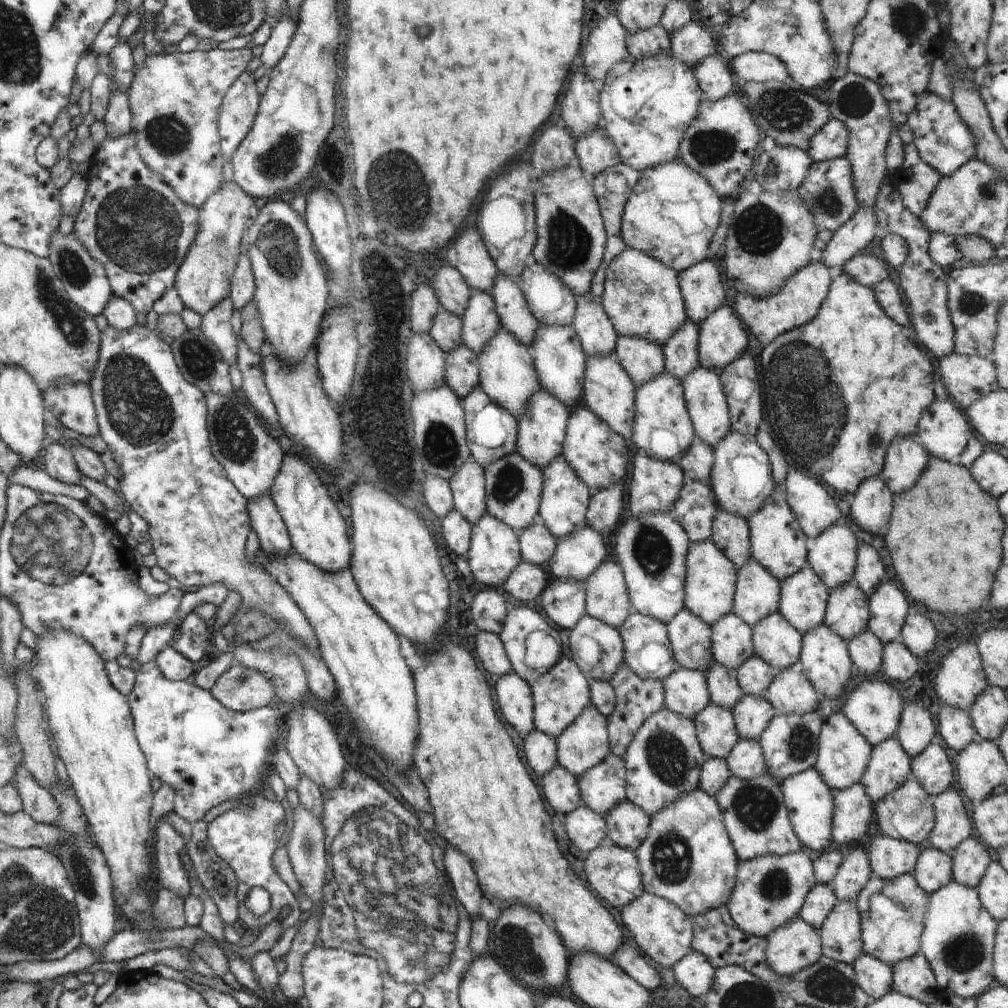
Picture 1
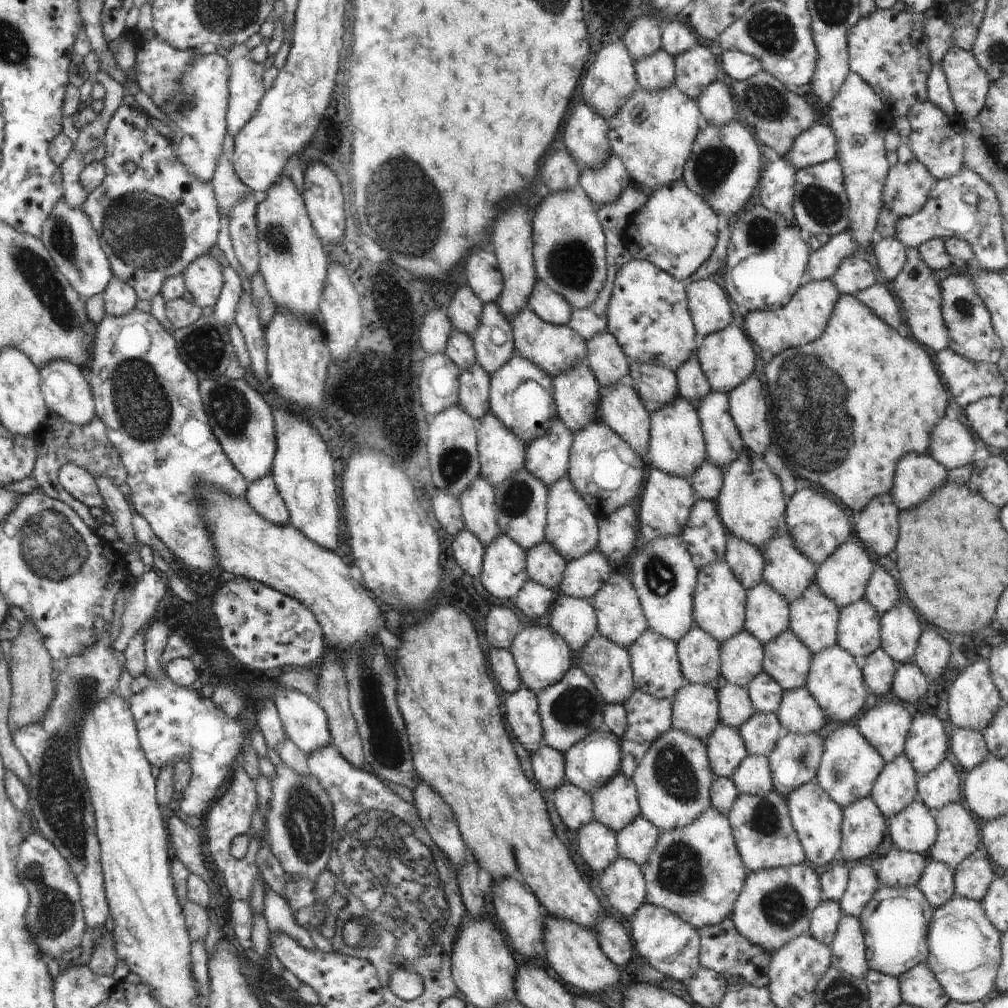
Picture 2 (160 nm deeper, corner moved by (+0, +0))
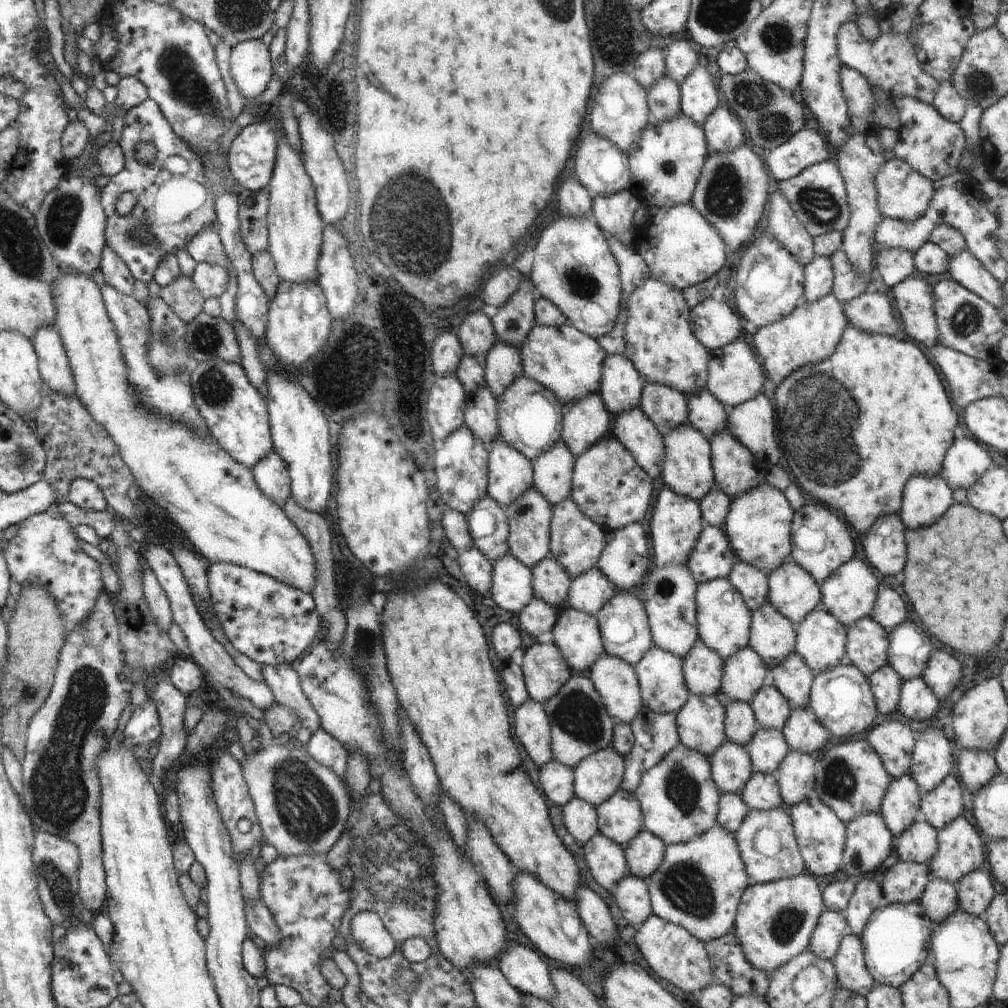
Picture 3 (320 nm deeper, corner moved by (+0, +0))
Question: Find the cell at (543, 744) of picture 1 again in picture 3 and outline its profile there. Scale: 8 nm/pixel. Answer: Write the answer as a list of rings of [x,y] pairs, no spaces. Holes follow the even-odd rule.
[[[553,758],[545,762],[539,772],[539,786],[551,804],[563,806],[574,796],[571,769]]]

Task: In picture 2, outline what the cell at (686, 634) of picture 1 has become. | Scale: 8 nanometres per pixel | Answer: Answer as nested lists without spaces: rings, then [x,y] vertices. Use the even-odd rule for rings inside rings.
[[[691,627],[676,642],[676,655],[690,683],[715,686],[720,679],[720,644],[699,627]]]

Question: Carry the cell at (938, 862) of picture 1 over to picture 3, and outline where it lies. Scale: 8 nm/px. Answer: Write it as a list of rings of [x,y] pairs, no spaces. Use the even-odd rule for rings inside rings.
[[[931,876],[918,900],[933,925],[958,908],[955,885]]]

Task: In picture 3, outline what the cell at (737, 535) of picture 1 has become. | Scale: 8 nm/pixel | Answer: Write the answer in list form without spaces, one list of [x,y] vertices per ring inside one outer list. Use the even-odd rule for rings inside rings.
[[[737,559],[734,562],[726,580],[729,580],[733,589],[741,594],[741,600],[745,602],[749,613],[751,610],[757,610],[757,606],[761,606],[761,602],[767,600],[766,575],[741,560]]]

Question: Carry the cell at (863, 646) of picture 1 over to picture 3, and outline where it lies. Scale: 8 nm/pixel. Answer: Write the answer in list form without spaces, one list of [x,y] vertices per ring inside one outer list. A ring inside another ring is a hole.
[[[887,664],[870,674],[868,685],[879,714],[889,716],[898,709],[901,680],[897,673]]]

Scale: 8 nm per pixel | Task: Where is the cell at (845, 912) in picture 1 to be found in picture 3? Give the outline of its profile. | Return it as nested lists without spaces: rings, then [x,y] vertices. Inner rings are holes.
[[[847,933],[838,944],[835,956],[831,960],[836,982],[849,993],[867,994],[874,984],[874,980],[867,972],[862,944],[859,937]]]

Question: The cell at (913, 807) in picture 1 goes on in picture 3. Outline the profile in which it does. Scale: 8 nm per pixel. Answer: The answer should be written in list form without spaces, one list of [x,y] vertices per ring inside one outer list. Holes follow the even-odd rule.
[[[925,821],[914,822],[894,839],[893,846],[899,861],[927,864],[936,851],[936,830]]]

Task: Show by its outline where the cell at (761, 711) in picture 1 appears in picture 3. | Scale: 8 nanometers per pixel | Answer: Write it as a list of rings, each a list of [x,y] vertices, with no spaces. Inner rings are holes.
[[[757,728],[753,738],[749,738],[744,748],[749,756],[752,771],[772,774],[788,750],[781,732],[773,728]]]

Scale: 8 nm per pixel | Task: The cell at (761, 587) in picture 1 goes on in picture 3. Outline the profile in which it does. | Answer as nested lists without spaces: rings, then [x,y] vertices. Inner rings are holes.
[[[767,600],[751,610],[748,646],[771,668],[785,654],[791,654],[795,641],[794,627]]]

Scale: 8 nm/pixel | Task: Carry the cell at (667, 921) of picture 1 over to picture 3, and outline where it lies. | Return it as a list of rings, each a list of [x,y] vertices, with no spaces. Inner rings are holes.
[[[649,914],[641,926],[637,926],[635,930],[635,944],[643,956],[643,960],[647,966],[667,982],[673,986],[695,995],[697,990],[705,988],[711,978],[714,978],[711,968],[709,968],[709,960],[705,950],[703,950],[703,943],[696,940],[687,930],[665,922],[661,918]]]

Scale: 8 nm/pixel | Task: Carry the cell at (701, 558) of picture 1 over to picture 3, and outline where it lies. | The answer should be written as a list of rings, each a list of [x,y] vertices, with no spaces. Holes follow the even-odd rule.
[[[715,578],[697,585],[694,595],[696,628],[699,640],[713,650],[721,661],[729,658],[735,650],[748,646],[750,613],[741,600],[741,594],[733,589],[729,580]]]

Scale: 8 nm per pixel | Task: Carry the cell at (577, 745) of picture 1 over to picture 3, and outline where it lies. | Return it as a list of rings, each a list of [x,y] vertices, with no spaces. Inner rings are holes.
[[[611,745],[599,748],[571,768],[574,796],[598,806],[619,788],[622,775],[622,757]]]

